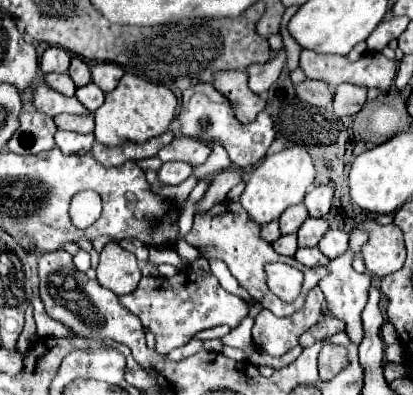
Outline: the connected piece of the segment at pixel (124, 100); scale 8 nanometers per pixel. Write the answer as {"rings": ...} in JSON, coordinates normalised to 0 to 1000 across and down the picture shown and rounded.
{"rings":[[[305,185],[291,200],[286,220],[257,235],[252,266],[228,286],[232,301],[228,342],[232,357],[242,357],[247,367],[286,367],[295,357],[344,362],[358,357],[363,347],[392,342],[407,327],[412,306],[421,301],[421,286],[426,286],[426,241],[407,220],[373,215],[363,205]]]}

